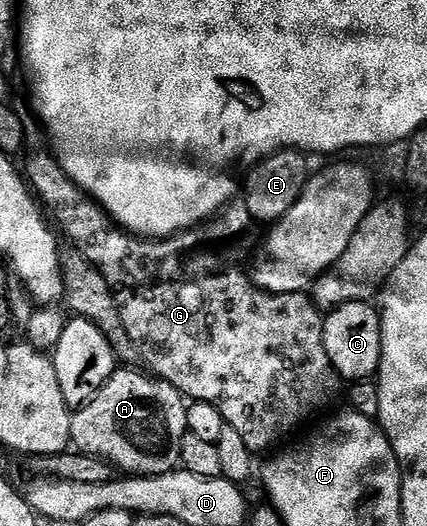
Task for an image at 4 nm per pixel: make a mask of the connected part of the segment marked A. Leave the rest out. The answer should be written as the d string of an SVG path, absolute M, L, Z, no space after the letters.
M118 368L114 375L96 392L91 402L77 407L70 420L70 441L75 451L103 458L115 471L126 476L160 476L169 470L179 469L180 444L188 433L187 399L172 384L163 382L153 373L141 374L138 368Z

